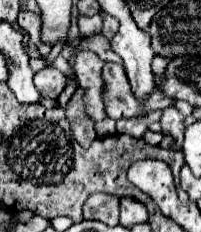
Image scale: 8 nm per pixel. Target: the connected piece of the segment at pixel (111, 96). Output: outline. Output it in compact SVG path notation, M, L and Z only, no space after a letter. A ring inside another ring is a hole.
M107 61L105 71L105 107L107 115L111 119L121 119L121 117L135 117L135 115L145 115L155 109L165 109L175 103L175 99L163 95L159 89L155 89L149 97L149 101L137 101L133 99L133 93L127 83L127 75L122 65Z

